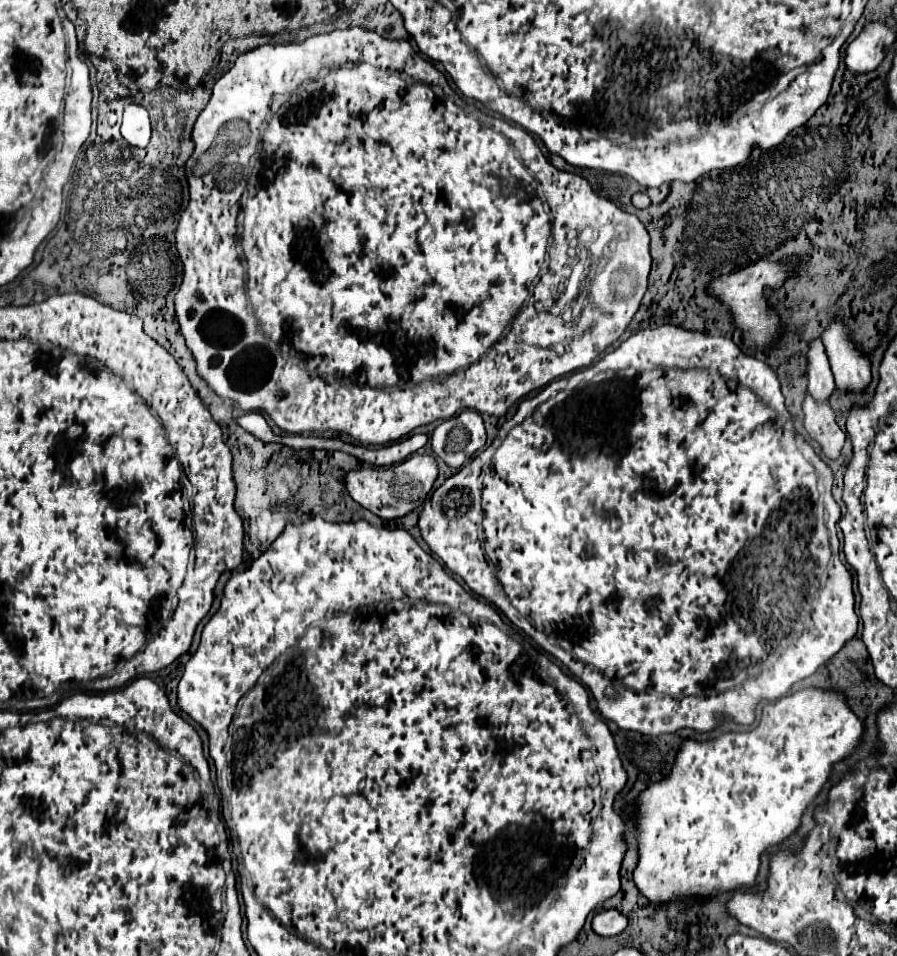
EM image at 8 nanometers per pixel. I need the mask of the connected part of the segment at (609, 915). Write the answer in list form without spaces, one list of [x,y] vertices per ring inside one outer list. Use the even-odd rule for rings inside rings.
[[[604,910],[598,912],[592,920],[592,928],[600,936],[618,936],[628,926],[628,918],[618,910]]]

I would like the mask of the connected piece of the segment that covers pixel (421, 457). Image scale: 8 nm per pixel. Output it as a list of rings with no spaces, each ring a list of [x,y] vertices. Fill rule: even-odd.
[[[414,454],[400,464],[388,468],[360,468],[346,474],[346,490],[354,502],[374,512],[382,520],[402,518],[414,508],[422,506],[438,478],[436,458],[432,454]]]

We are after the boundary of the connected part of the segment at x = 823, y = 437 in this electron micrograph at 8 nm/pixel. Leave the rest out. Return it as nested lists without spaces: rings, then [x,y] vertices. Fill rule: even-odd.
[[[810,394],[804,398],[804,426],[810,438],[814,438],[826,456],[832,460],[840,456],[840,450],[846,442],[846,434],[836,424],[836,412],[828,402],[818,402]]]

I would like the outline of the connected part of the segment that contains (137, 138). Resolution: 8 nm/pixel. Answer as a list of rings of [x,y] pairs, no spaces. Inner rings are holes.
[[[128,104],[124,108],[120,132],[128,144],[144,148],[150,142],[150,114],[148,114],[148,110],[140,104]]]

